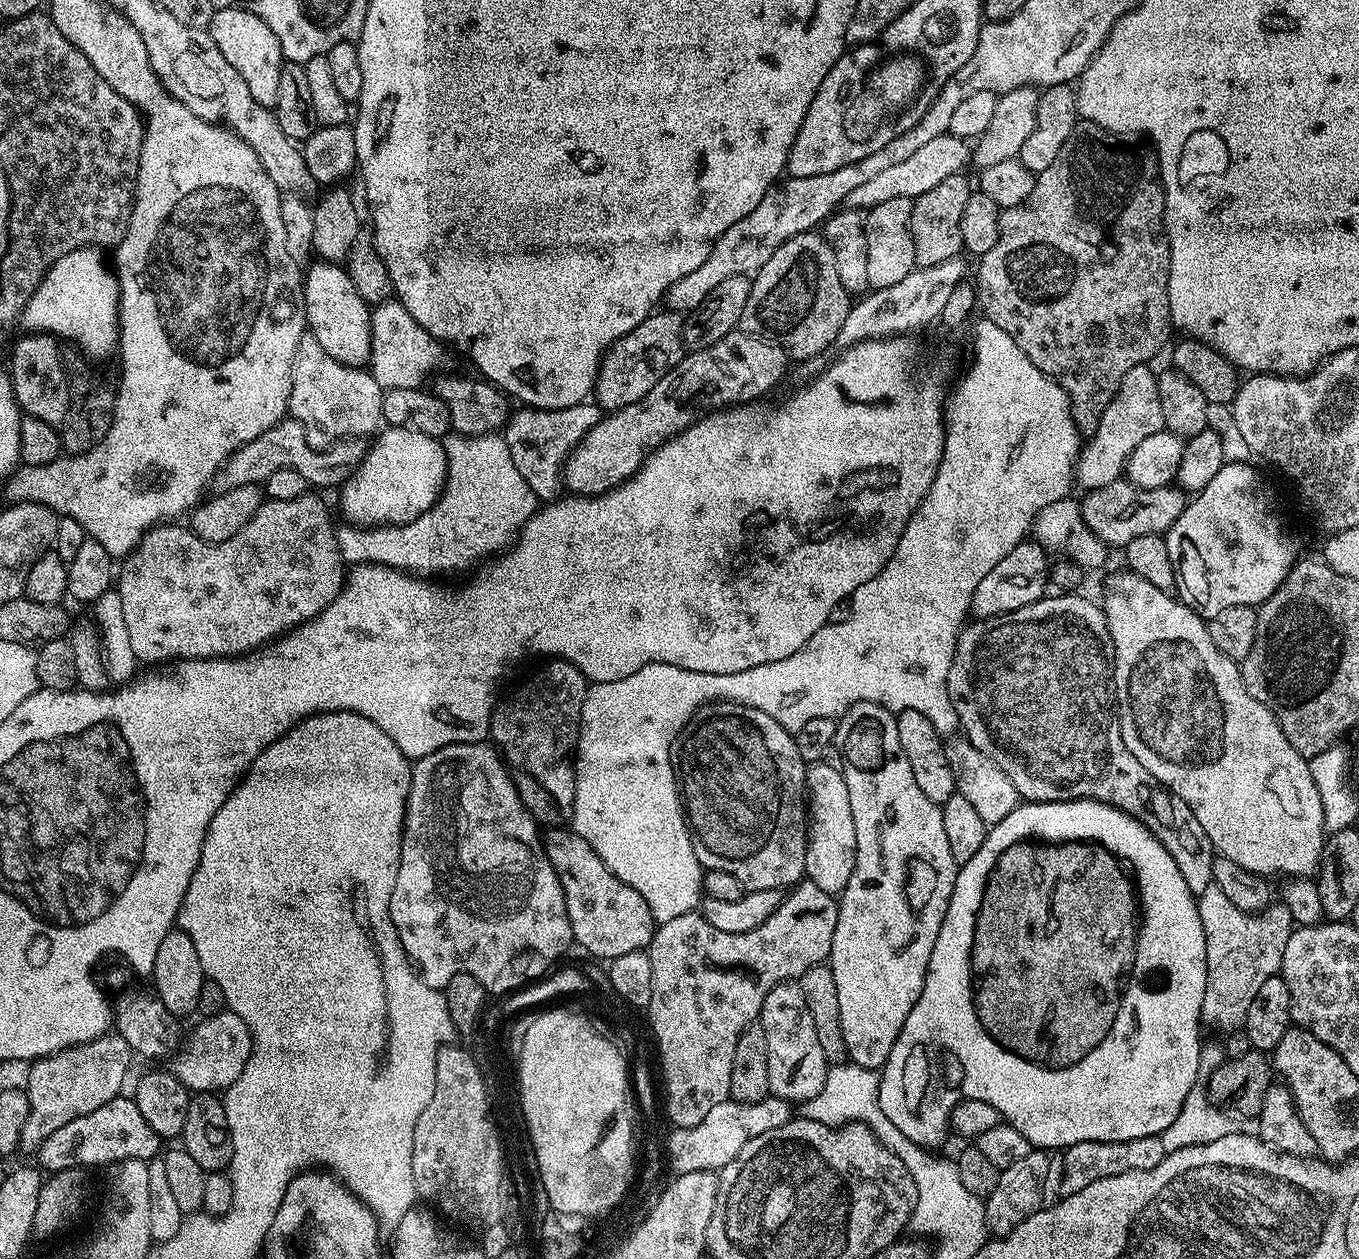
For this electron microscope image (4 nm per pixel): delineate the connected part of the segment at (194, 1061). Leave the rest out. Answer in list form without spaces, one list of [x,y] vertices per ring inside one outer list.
[[[227,1010],[203,1017],[199,1022],[201,1024],[189,1036],[187,1033],[186,1039],[171,1057],[170,1071],[176,1075],[178,1082],[188,1087],[189,1093],[220,1094],[238,1082],[238,1074],[242,1074],[252,1053],[252,1035],[246,1022],[242,1022],[238,1014]]]

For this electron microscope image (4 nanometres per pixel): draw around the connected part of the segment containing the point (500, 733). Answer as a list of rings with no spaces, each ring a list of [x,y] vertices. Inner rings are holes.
[[[552,658],[529,684],[524,684],[509,700],[501,699],[492,714],[491,739],[513,769],[530,774],[546,786],[550,798],[561,810],[571,809],[576,789],[574,753],[576,738],[580,735],[580,715],[590,681],[581,674],[578,666],[559,658]]]

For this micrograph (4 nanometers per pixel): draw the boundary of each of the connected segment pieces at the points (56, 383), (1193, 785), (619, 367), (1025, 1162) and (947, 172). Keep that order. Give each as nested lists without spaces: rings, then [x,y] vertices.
[[[49,333],[24,334],[24,337],[13,346],[12,357],[6,365],[6,371],[12,377],[12,389],[21,413],[25,417],[33,416],[55,426],[63,425],[68,416],[68,403],[72,397],[70,376],[66,368],[64,372],[59,346],[61,347],[57,337]]]
[[[1121,570],[1116,572],[1108,580],[1104,588],[1104,600],[1102,607],[1108,619],[1108,629],[1112,639],[1112,682],[1114,685],[1114,700],[1118,705],[1120,714],[1120,729],[1122,730],[1122,742],[1126,742],[1126,750],[1150,770],[1152,777],[1167,788],[1173,796],[1182,798],[1186,806],[1198,818],[1202,830],[1206,830],[1206,838],[1210,838],[1213,849],[1219,855],[1230,858],[1230,862],[1238,862],[1242,870],[1250,870],[1261,878],[1273,878],[1272,876],[1286,876],[1285,878],[1311,877],[1319,869],[1320,855],[1324,845],[1324,811],[1322,810],[1322,798],[1318,794],[1318,786],[1312,777],[1313,769],[1308,768],[1309,761],[1286,742],[1286,734],[1282,734],[1282,726],[1274,718],[1274,714],[1265,704],[1258,702],[1246,690],[1244,675],[1240,672],[1240,664],[1237,661],[1226,658],[1214,642],[1210,642],[1208,626],[1203,616],[1200,616],[1192,608],[1179,600],[1173,593],[1158,590],[1158,586],[1146,582],[1146,578],[1138,578],[1138,574]]]
[[[657,310],[647,316],[630,334],[618,338],[600,359],[594,389],[595,403],[601,409],[625,408],[650,394],[654,386],[686,355],[684,346],[684,316],[679,312]]]
[[[1033,1148],[1026,1158],[1001,1171],[998,1186],[984,1200],[988,1231],[993,1237],[1010,1234],[1027,1216],[1046,1210],[1061,1199],[1063,1161],[1063,1155],[1055,1148]]]
[[[947,134],[939,136],[926,142],[926,146],[919,148],[911,158],[905,158],[903,162],[888,167],[864,185],[850,190],[846,201],[847,207],[867,210],[893,198],[915,200],[916,197],[926,194],[926,190],[938,186],[938,182],[943,182],[945,178],[961,175],[965,171],[964,167],[967,169],[969,164],[969,141]]]

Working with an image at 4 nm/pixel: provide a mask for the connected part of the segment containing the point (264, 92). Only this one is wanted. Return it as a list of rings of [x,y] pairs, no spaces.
[[[237,6],[216,8],[206,31],[218,50],[222,50],[222,58],[226,58],[226,62],[230,62],[230,66],[242,74],[242,82],[250,86],[250,94],[254,94],[254,99],[262,102],[262,106],[275,109],[278,102],[278,74],[285,59],[278,38],[274,38],[274,30],[270,30],[262,18]]]

